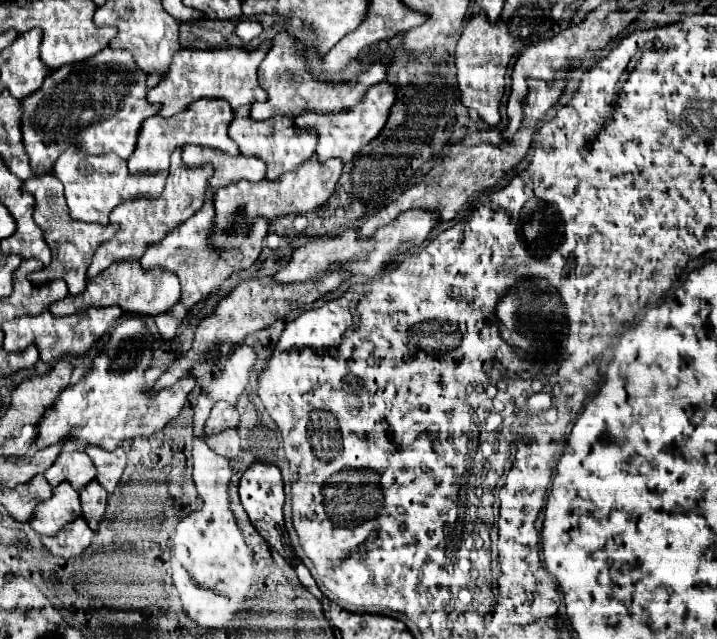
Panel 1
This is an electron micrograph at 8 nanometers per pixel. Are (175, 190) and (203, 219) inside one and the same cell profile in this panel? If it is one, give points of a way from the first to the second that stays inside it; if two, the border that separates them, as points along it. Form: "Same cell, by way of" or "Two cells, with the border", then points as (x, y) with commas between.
Two cells, with the border (140, 261), (147, 248), (147, 243), (165, 238), (170, 230), (173, 230), (178, 224), (185, 222), (203, 206), (204, 195), (207, 187), (210, 186)

